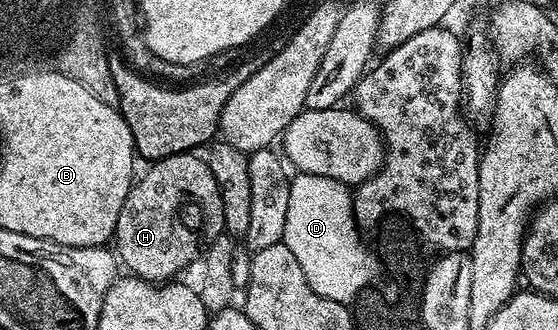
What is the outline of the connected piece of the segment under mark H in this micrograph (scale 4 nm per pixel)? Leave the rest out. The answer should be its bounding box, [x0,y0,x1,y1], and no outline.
[113,152,224,284]

